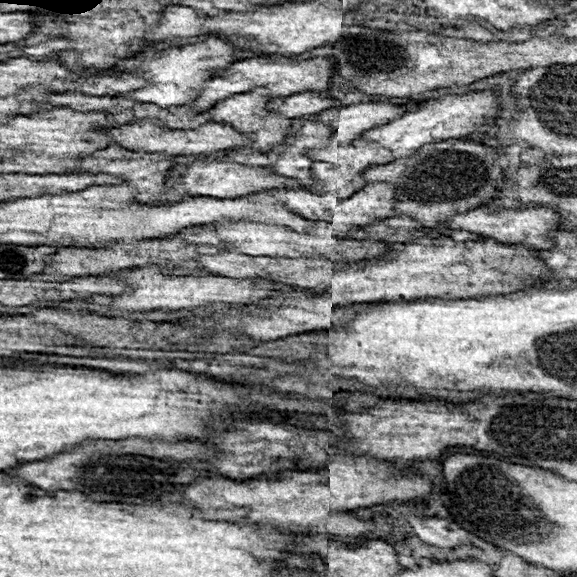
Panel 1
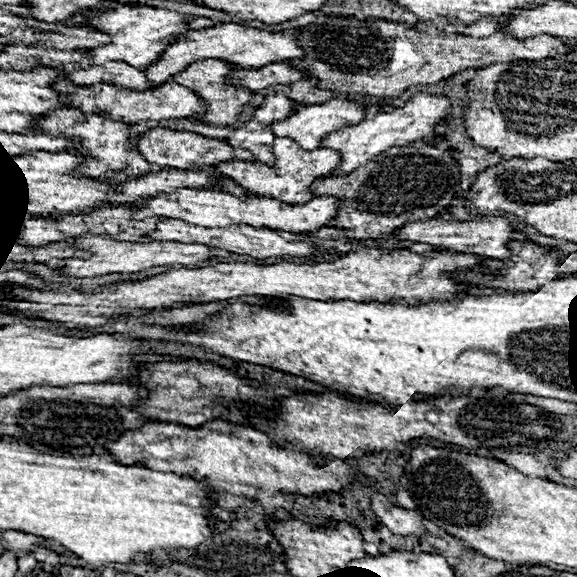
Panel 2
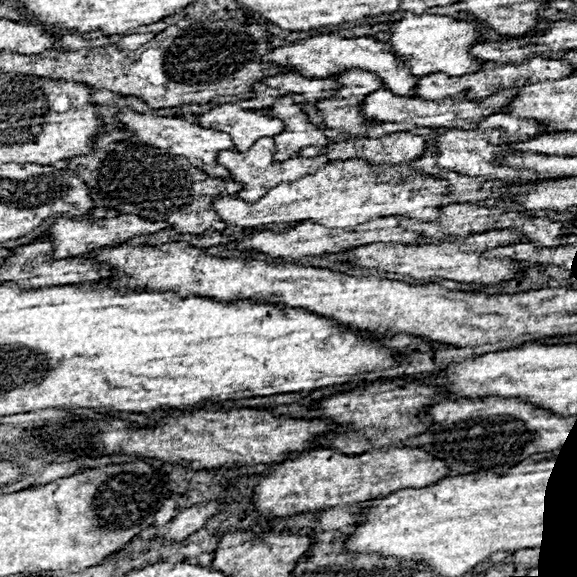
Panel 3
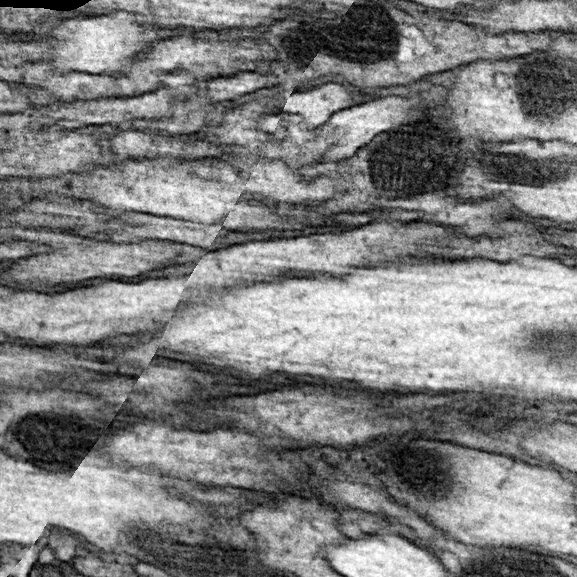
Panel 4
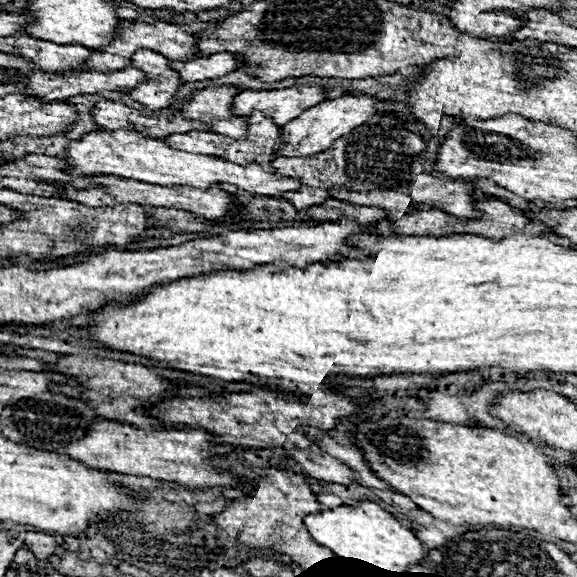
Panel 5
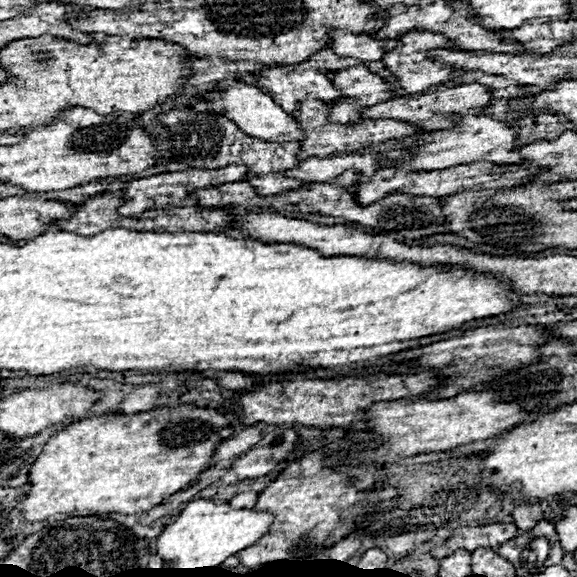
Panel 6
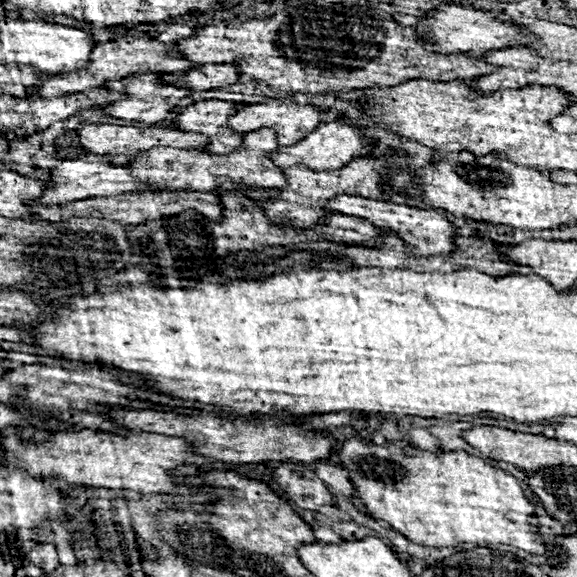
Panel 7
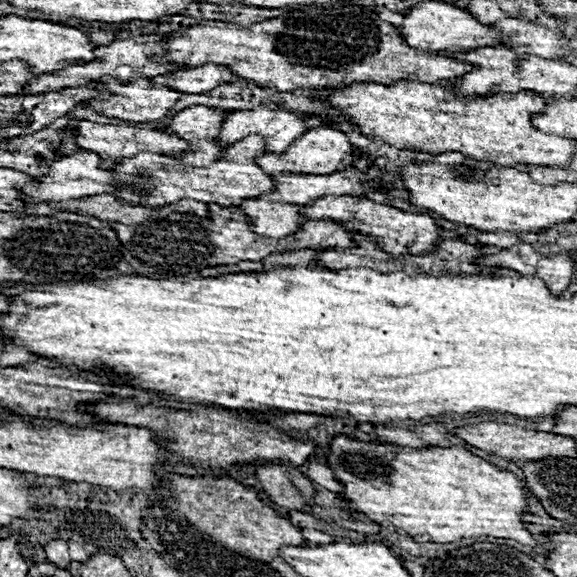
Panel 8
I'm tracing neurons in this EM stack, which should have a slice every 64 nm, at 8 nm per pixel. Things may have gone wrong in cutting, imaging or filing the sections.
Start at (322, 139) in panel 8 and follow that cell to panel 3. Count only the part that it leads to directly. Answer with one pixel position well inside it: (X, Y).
(200, 145)

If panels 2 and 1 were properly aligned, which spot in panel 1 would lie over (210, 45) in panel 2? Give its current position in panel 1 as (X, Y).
(235, 80)

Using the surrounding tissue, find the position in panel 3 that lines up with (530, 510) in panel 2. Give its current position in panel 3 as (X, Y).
(30, 525)

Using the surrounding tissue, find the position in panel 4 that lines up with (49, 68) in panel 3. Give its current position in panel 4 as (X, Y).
(513, 45)

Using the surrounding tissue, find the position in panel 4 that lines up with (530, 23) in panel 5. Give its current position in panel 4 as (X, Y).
(541, 45)

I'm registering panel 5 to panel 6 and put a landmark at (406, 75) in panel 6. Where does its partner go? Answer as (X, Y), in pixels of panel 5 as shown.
(153, 94)

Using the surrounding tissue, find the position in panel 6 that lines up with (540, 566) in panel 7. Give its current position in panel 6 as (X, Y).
(34, 534)

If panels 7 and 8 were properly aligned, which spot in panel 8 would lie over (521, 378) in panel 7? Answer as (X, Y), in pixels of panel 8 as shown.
(524, 375)

